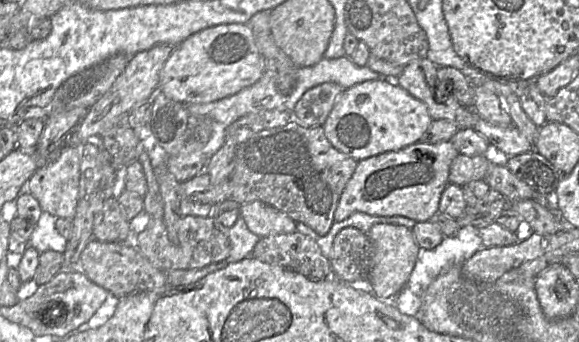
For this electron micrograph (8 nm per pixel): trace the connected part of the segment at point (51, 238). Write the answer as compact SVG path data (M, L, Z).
M42 211L41 216L35 225L28 245L35 248L40 254L52 250L64 253L67 239L59 234L55 227L57 217Z

